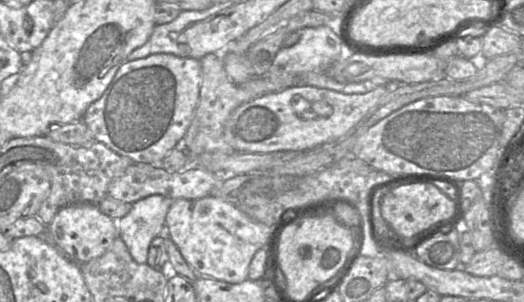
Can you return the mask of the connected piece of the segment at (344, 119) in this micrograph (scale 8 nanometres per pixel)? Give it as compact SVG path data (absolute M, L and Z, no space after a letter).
M388 84L377 85L365 94L343 94L309 85L293 86L240 105L227 119L224 137L240 153L310 150L347 134L388 92Z

